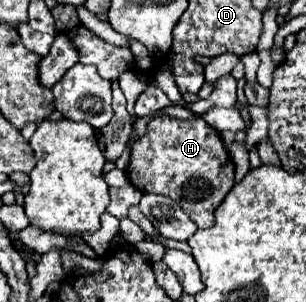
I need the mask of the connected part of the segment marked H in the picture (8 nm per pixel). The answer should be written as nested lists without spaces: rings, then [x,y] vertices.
[[[158,115],[148,121],[146,133],[132,143],[132,157],[126,175],[142,193],[172,197],[198,229],[208,229],[214,225],[216,207],[234,185],[234,163],[224,149],[220,135],[202,117],[178,119]]]

